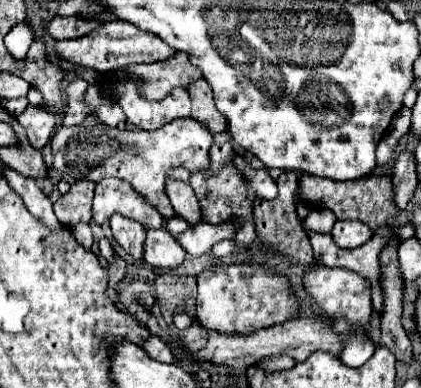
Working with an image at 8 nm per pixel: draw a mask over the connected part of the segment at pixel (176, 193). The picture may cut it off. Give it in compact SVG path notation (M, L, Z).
M167 181L167 197L169 197L169 201L171 201L177 217L185 219L191 225L203 221L201 203L195 197L195 193L193 193L193 189L191 189L189 183Z

